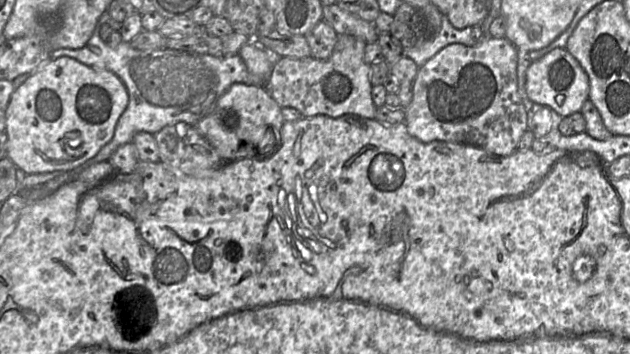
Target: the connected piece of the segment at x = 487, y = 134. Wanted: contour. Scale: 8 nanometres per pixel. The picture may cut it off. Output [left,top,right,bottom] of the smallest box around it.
[405,36,527,156]

